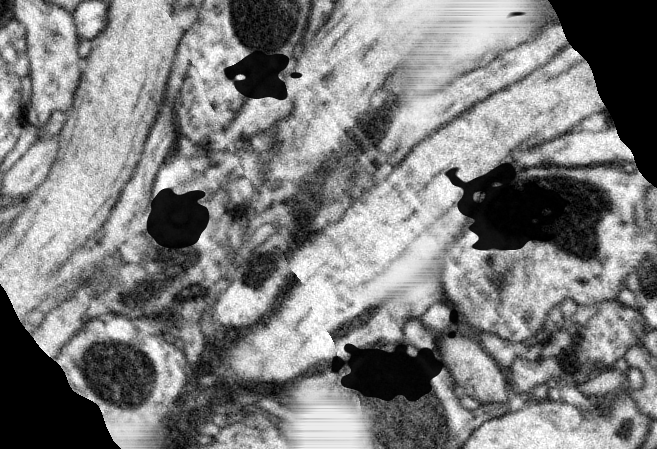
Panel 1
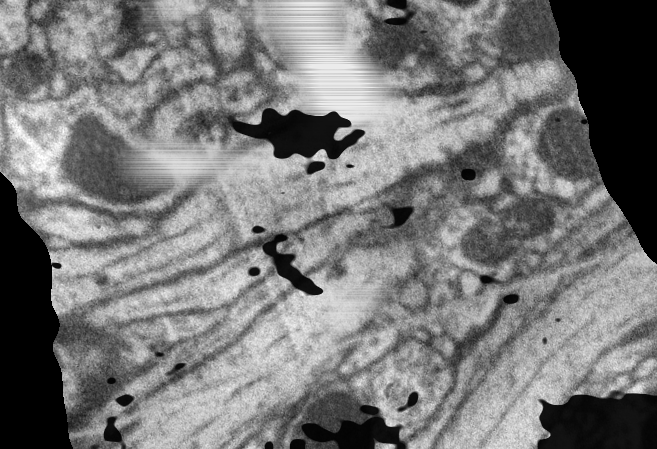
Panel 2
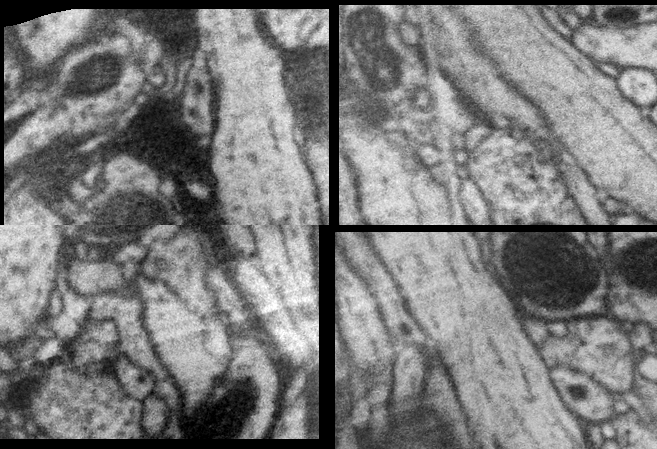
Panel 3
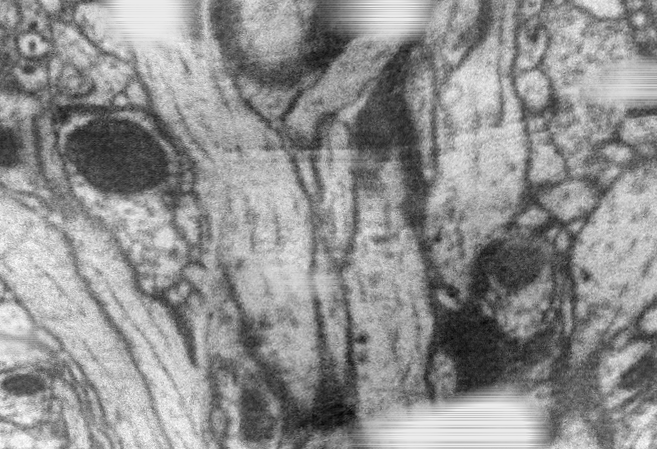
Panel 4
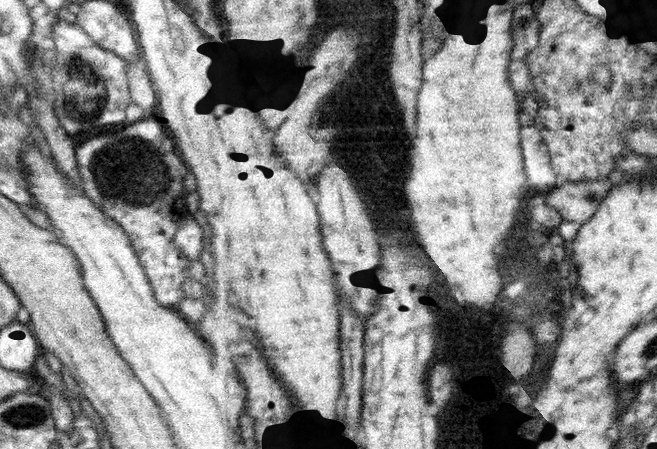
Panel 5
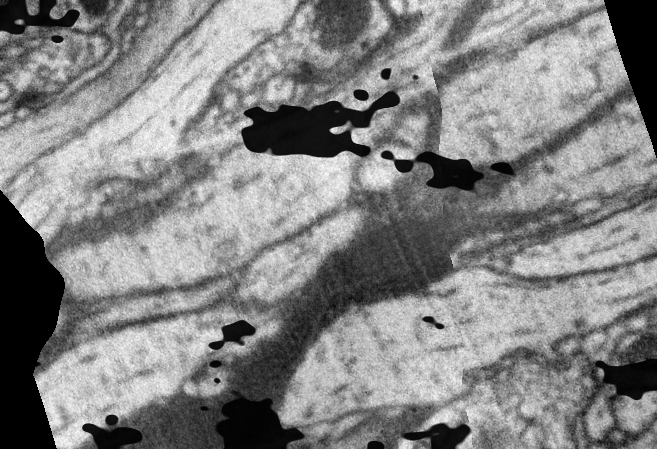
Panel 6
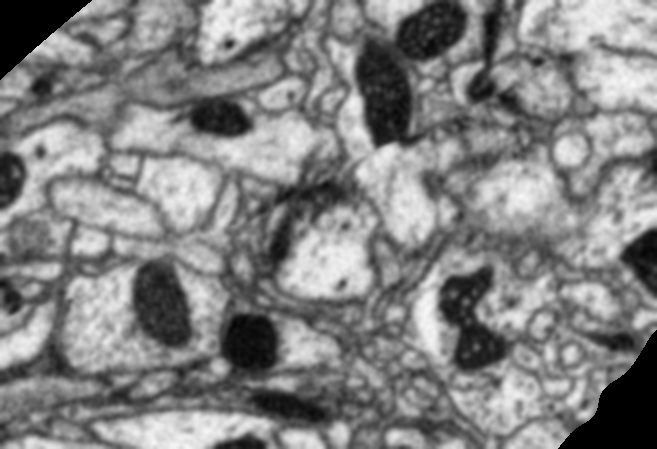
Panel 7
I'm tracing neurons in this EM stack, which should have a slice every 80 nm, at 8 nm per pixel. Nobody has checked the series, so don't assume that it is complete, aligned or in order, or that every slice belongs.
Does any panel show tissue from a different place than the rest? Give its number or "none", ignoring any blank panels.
7

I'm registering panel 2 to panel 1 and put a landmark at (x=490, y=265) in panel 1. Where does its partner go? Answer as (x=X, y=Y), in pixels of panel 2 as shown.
(x=180, y=131)

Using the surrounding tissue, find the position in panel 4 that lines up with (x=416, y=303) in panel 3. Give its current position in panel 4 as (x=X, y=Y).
(x=272, y=142)

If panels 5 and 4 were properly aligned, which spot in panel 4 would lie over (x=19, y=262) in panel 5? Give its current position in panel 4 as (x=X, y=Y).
(x=1, y=247)

